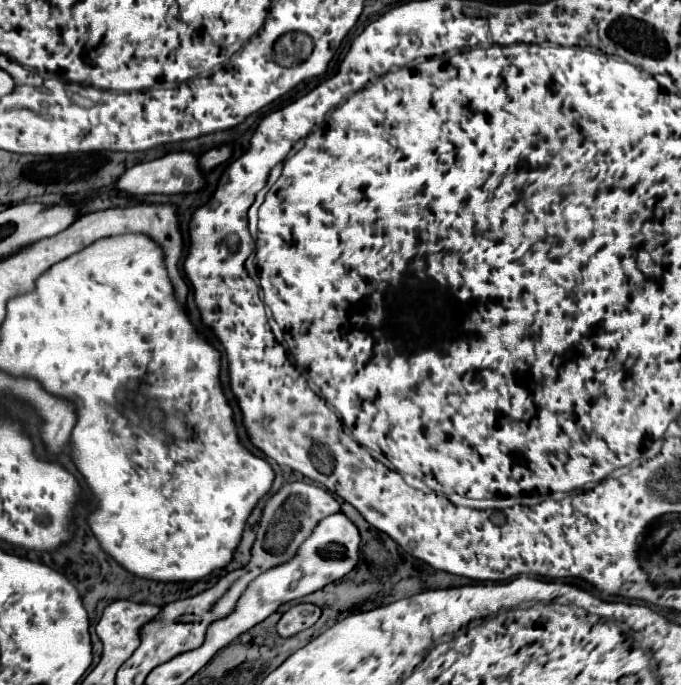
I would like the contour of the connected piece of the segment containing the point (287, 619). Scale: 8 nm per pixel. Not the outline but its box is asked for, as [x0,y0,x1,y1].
[276,603,320,637]

